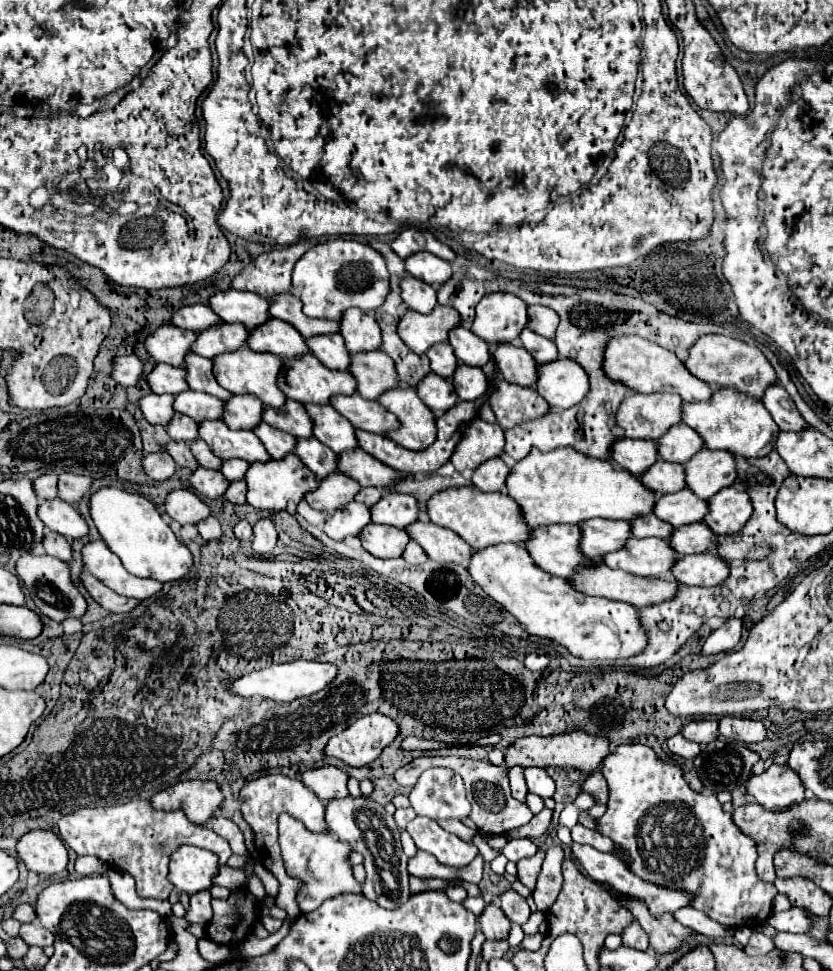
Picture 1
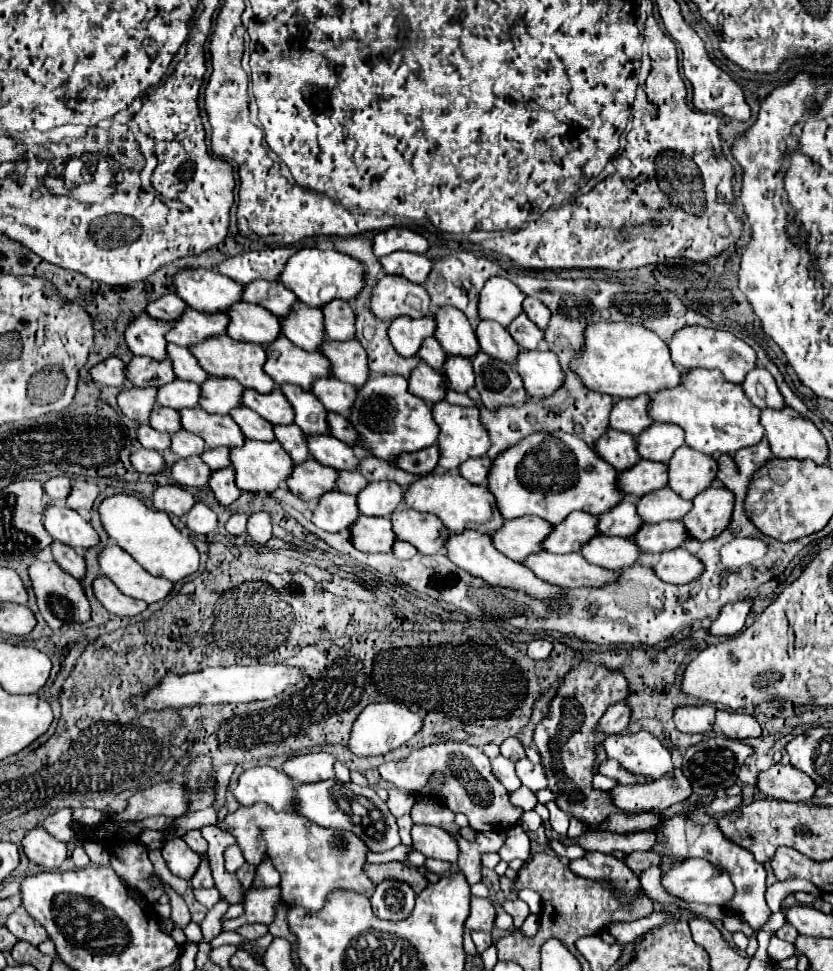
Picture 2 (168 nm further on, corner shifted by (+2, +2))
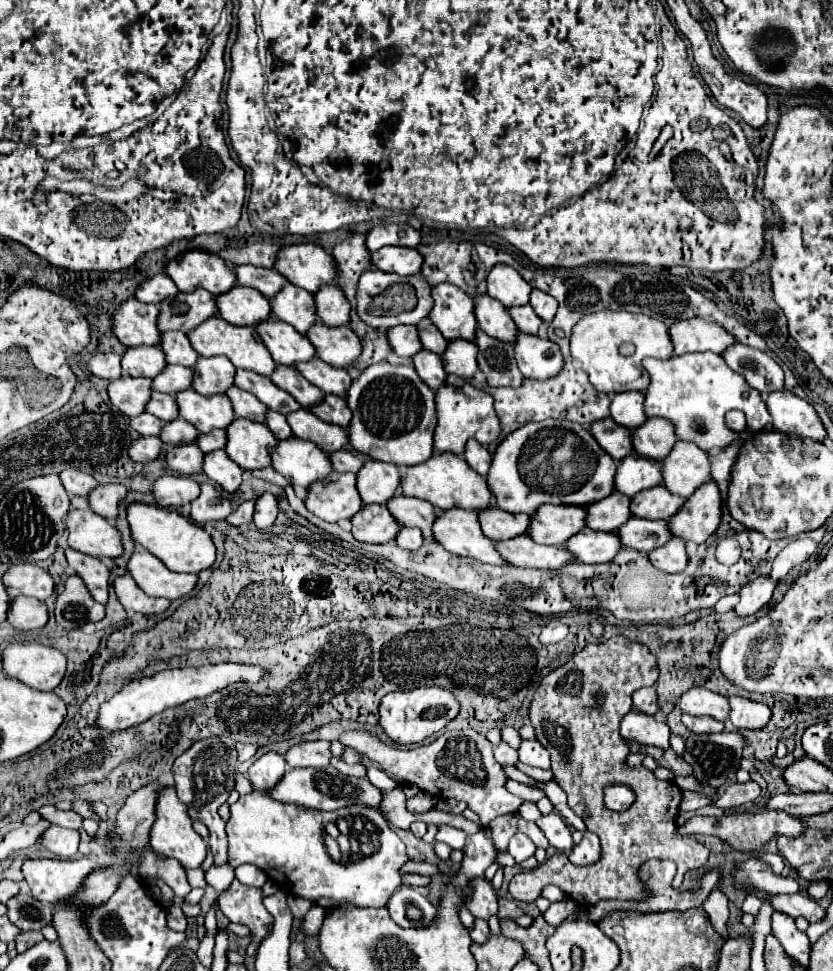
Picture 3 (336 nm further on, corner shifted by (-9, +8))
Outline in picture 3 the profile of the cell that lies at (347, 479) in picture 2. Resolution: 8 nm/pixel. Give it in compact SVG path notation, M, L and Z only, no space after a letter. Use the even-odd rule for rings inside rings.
M341 448L339 452L331 452L329 460L331 460L333 468L339 472L353 472L355 474L363 466L363 460L359 460L357 456L353 456L353 452L349 452L345 448Z

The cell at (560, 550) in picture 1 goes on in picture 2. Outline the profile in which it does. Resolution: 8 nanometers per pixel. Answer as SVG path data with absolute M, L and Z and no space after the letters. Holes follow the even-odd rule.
M514 518L504 522L500 530L492 534L494 546L512 558L514 562L524 562L524 558L532 554L540 554L544 550L544 538L552 532L552 524L542 518Z

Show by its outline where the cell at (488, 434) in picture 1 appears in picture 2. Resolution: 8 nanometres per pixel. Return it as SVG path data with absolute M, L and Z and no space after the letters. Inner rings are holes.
M442 400L442 402L434 404L432 414L434 414L436 424L440 426L440 436L438 436L440 462L438 462L438 466L444 472L456 472L460 468L460 464L466 462L468 458L480 458L488 452L490 438L488 438L488 430L484 430L478 408L462 408L462 406L454 406L454 404Z

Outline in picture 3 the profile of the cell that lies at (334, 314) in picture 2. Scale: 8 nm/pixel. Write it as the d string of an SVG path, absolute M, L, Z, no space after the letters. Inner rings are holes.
M325 284L323 290L313 294L317 318L327 326L347 326L349 324L349 302L345 294L335 288L335 284Z

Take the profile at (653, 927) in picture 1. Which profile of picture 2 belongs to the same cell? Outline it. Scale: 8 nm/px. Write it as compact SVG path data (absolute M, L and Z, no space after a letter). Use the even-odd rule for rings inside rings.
M588 852L580 860L570 862L570 870L578 876L596 882L608 882L616 900L622 904L634 904L642 896L640 878L622 862L610 854L602 852Z

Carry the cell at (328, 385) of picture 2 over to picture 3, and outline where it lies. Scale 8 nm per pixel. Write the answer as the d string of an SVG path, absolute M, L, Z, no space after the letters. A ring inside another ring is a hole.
M307 360L307 364L295 366L313 386L319 386L325 394L337 394L345 396L347 388L351 386L351 376L347 368L331 368L329 364L323 364L323 360Z

